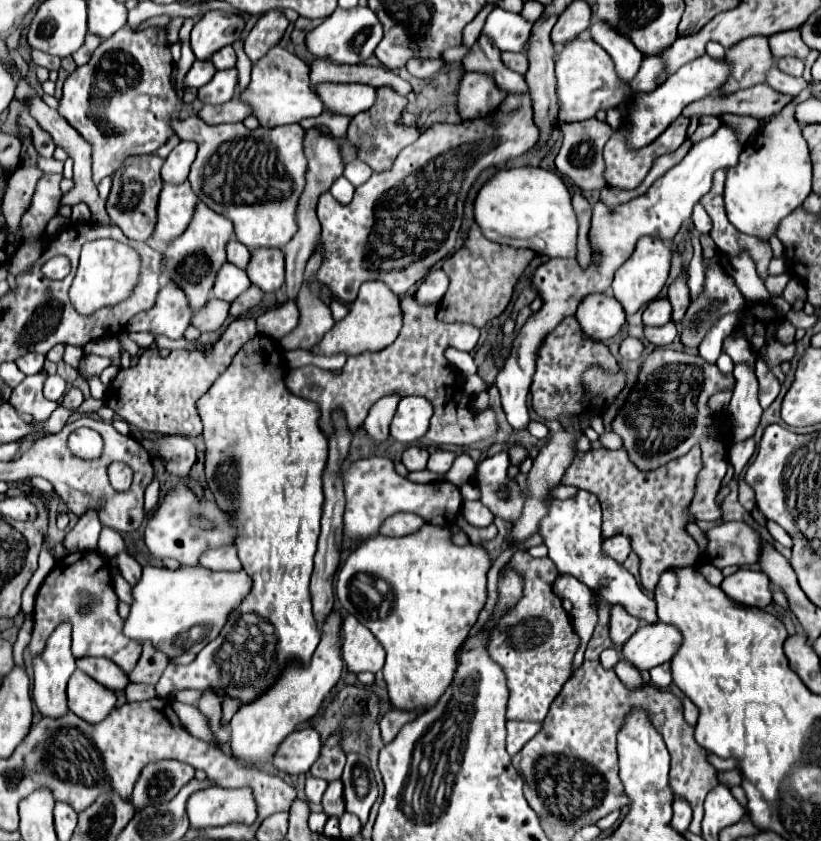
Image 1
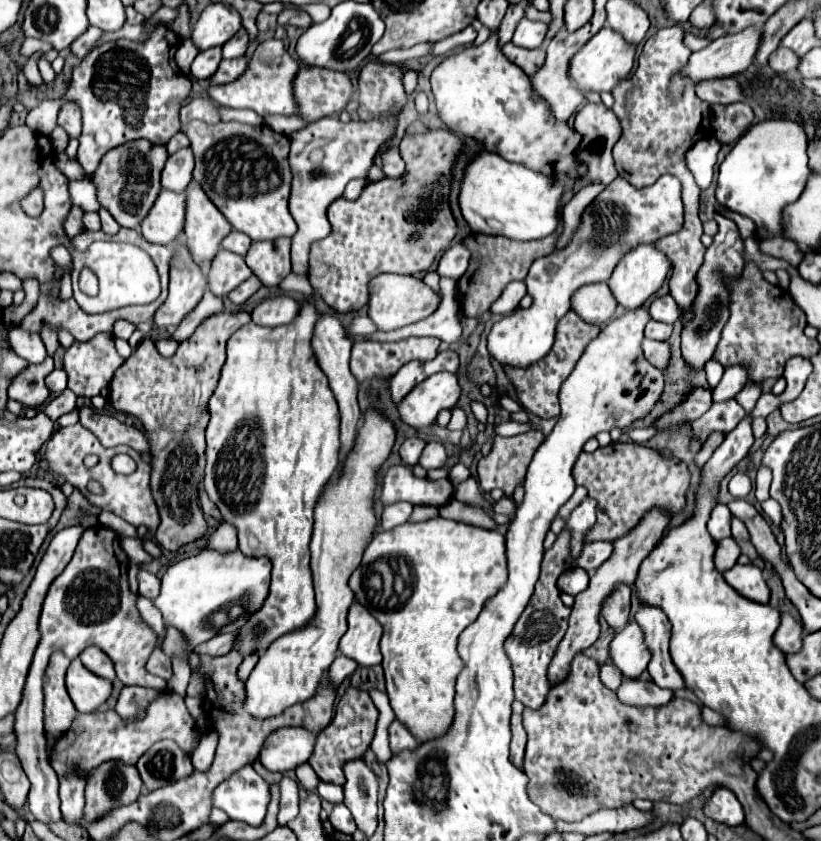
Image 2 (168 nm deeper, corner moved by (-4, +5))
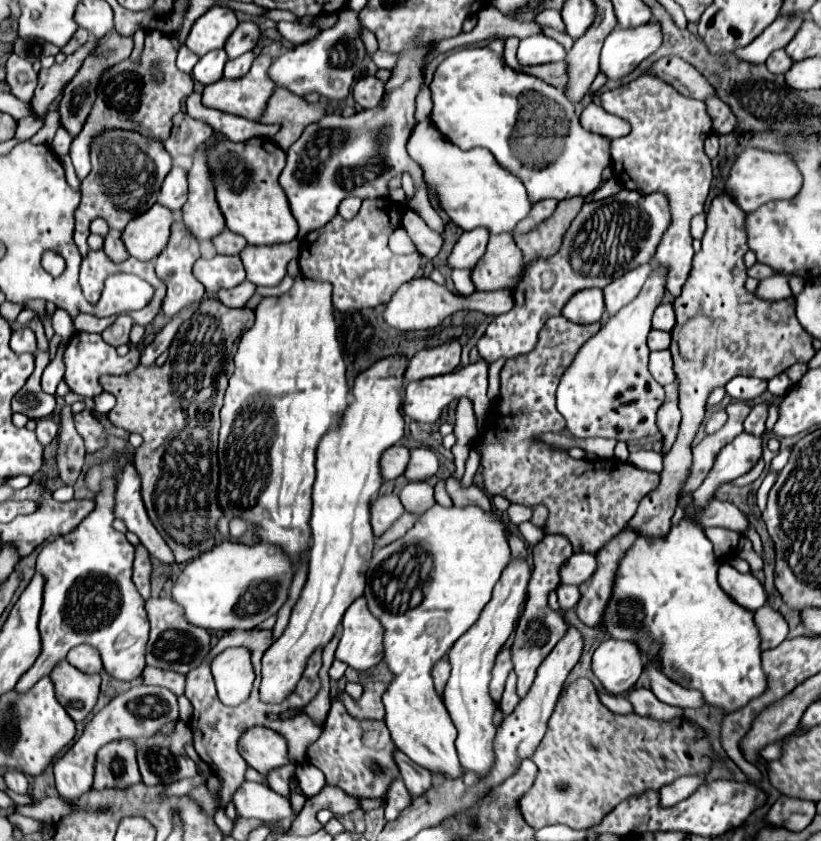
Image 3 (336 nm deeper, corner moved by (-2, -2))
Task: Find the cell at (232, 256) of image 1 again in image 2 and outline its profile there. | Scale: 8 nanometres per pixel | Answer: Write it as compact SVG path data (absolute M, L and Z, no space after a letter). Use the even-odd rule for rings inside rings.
M231 230L229 236L221 242L221 246L223 246L225 250L231 250L231 252L235 252L235 254L245 256L247 250L249 250L249 246L251 246L251 238L249 238L247 234L243 234L243 232Z

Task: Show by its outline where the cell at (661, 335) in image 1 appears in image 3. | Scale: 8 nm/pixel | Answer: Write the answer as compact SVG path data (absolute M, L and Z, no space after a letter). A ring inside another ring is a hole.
M651 331L649 333L649 349L659 351L659 349L669 349L671 335L667 331Z

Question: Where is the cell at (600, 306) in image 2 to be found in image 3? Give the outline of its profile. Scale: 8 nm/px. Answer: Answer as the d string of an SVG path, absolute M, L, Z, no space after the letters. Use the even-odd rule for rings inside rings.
M585 289L577 291L561 309L561 315L573 323L595 323L601 319L605 311L603 291L601 289Z

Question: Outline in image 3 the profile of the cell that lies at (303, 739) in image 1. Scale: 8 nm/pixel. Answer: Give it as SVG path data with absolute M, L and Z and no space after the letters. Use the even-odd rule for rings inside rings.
M251 727L239 739L239 753L241 757L257 769L261 775L269 773L277 765L285 765L287 759L287 741L267 729L267 727Z

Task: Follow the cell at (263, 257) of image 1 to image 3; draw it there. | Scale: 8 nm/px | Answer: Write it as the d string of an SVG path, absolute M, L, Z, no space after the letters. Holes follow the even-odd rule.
M299 241L277 243L269 247L247 245L241 251L241 261L247 271L247 281L253 285L279 285L287 275L287 263L299 255Z

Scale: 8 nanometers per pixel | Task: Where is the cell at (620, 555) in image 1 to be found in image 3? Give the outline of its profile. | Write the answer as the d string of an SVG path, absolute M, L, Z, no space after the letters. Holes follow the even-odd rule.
M575 553L569 561L559 569L561 585L581 585L591 577L595 569L595 555L591 553Z

